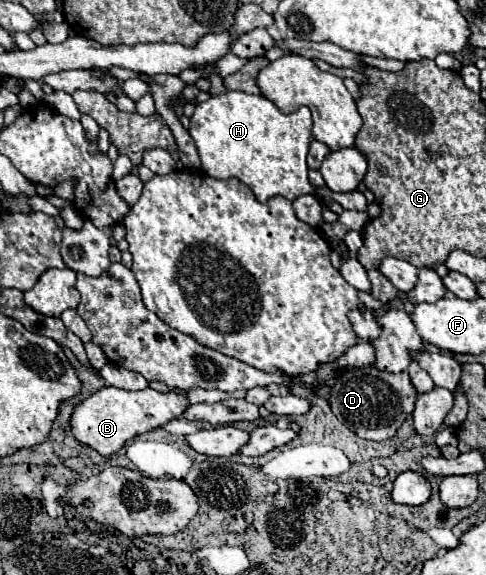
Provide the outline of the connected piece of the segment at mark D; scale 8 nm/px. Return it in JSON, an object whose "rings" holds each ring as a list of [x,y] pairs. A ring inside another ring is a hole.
{"rings":[[[361,367],[343,373],[329,393],[329,405],[333,415],[361,439],[383,441],[397,433],[401,423],[415,409],[417,391],[409,379],[409,373],[375,371],[375,367]]]}

